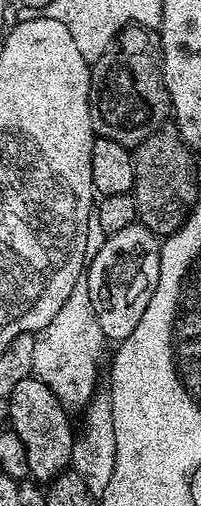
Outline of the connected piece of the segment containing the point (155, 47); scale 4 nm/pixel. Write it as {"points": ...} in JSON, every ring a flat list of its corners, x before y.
{"points":[[137,25,123,27,90,69,90,116,95,132,101,138,133,149,163,126,170,114,170,95,162,76,159,32]]}

